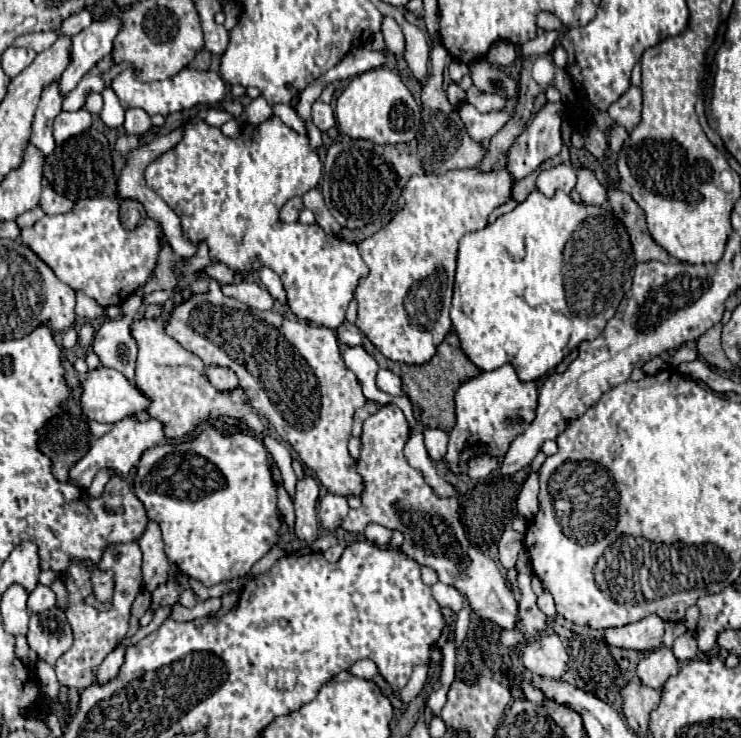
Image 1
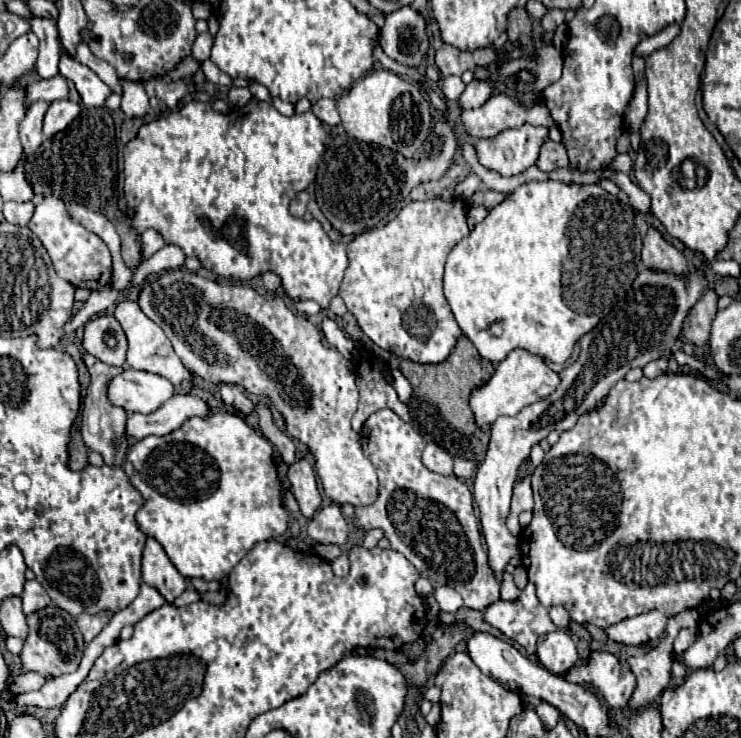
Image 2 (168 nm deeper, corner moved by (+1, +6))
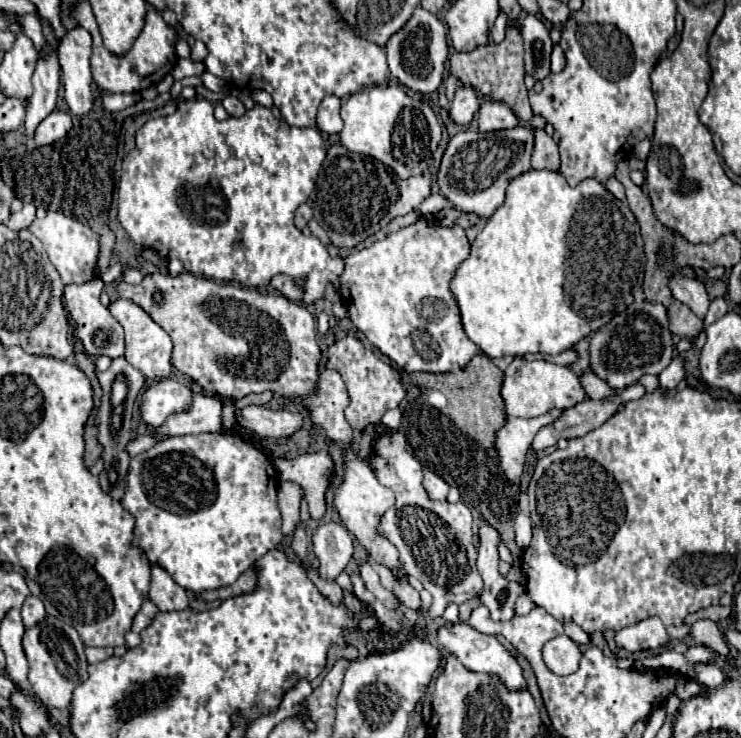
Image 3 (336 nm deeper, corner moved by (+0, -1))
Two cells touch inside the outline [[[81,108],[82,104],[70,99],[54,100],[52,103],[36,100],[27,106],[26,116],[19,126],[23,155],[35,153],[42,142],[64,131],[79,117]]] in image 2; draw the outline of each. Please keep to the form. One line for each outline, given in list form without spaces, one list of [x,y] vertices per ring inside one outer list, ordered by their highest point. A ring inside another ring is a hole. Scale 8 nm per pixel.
[[[70,99],[54,100],[44,116],[43,134],[45,139],[52,138],[57,132],[64,131],[71,122],[79,117],[82,104]]]
[[[36,100],[27,106],[26,116],[19,126],[19,138],[25,157],[35,153],[46,140],[43,134],[43,122],[48,107],[50,103],[47,100]]]

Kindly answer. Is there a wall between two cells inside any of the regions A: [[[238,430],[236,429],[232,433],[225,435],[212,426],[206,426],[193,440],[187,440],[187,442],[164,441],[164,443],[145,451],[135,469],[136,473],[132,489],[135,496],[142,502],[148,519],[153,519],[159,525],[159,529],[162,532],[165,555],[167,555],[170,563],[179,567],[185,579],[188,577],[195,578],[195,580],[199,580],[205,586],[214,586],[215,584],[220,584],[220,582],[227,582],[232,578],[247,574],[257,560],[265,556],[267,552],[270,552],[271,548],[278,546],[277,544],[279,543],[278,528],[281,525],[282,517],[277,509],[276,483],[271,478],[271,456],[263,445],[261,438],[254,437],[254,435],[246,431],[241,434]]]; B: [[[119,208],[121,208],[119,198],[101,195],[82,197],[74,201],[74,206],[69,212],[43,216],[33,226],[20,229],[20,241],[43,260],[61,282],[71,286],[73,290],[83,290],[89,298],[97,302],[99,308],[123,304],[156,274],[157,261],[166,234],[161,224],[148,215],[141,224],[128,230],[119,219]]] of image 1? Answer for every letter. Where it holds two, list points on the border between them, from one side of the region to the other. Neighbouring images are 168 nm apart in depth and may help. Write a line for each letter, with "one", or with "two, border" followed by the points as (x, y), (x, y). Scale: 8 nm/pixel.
A: one
B: one

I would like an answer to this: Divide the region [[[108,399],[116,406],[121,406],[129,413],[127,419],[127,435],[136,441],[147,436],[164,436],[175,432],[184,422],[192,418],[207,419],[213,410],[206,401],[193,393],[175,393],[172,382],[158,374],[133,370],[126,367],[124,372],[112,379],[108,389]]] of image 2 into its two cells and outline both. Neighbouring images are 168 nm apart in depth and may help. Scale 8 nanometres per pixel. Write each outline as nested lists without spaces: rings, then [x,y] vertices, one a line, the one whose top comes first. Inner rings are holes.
[[[130,367],[112,379],[108,389],[112,404],[141,415],[156,412],[173,394],[175,388],[167,378]]]
[[[175,393],[152,414],[129,413],[127,435],[136,441],[147,436],[164,436],[178,430],[189,419],[210,418],[212,411],[206,401],[196,394]]]

